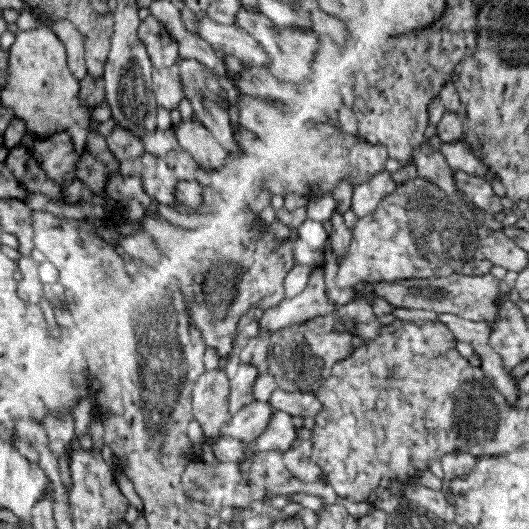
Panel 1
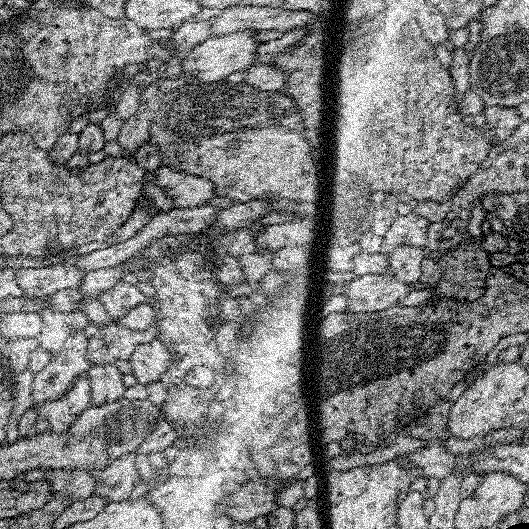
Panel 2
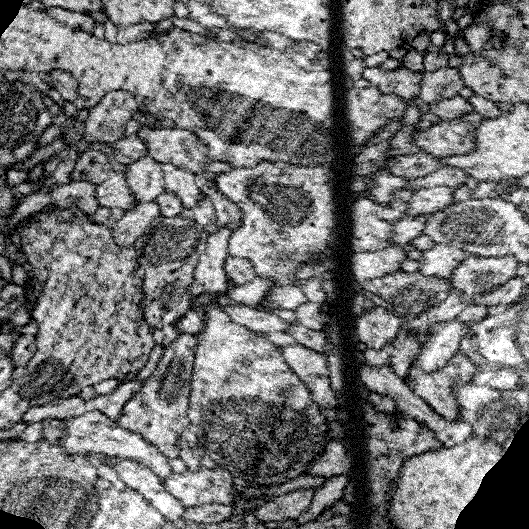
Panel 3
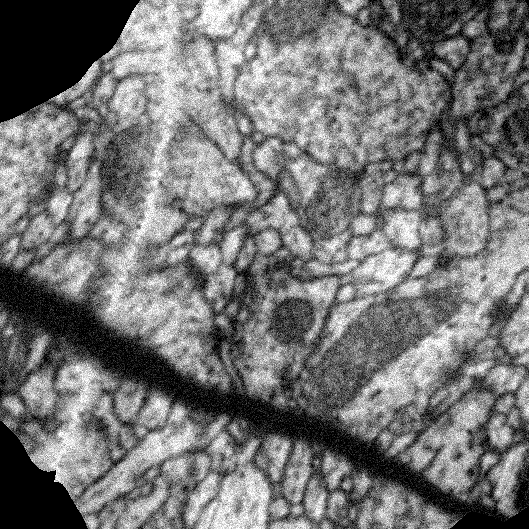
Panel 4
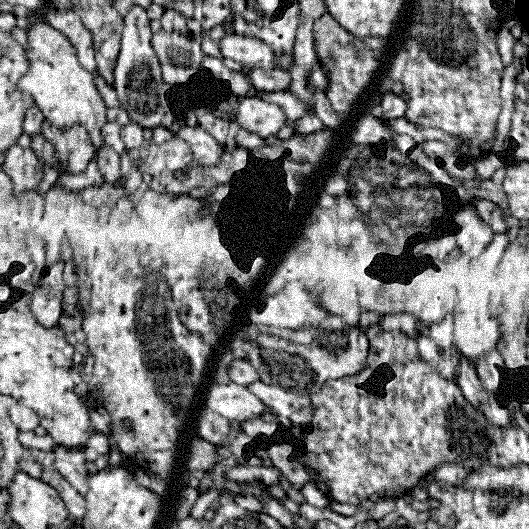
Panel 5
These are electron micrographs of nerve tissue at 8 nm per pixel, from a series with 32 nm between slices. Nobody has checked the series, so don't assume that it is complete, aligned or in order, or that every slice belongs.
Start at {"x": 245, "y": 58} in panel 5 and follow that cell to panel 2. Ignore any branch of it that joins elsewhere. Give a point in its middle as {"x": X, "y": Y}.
{"x": 55, "y": 328}

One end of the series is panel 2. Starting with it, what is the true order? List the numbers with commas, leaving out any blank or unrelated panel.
2, 4, 1, 3, 5

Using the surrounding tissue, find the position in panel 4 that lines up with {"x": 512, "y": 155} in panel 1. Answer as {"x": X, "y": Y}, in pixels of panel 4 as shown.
{"x": 37, "y": 149}

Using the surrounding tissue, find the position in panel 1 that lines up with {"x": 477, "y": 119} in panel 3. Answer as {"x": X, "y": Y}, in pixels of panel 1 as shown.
{"x": 29, "y": 139}

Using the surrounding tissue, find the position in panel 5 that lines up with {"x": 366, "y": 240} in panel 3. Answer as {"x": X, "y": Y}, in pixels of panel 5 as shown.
{"x": 180, "y": 154}

